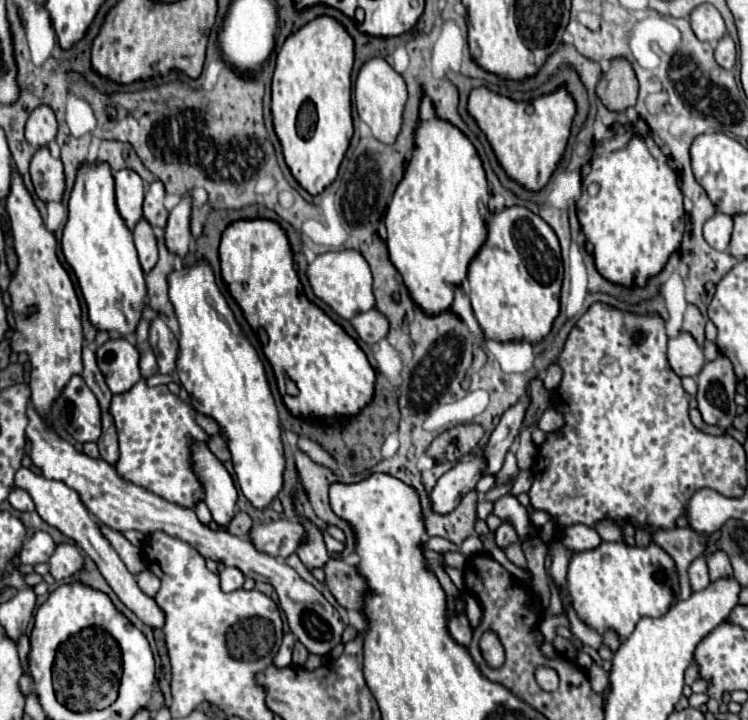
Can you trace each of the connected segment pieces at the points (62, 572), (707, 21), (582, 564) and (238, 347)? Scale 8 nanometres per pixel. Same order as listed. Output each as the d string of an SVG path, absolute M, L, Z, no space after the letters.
M60 543L56 546L48 563L50 565L50 574L55 581L62 581L62 579L74 575L76 571L80 571L84 561L82 561L82 553L76 545Z
M708 3L698 5L698 9L694 9L694 13L690 15L690 25L700 41L716 43L726 35L726 25L722 15L718 13L718 9L714 9L714 5Z
M602 541L596 549L572 553L566 573L566 587L578 617L588 627L600 633L604 633L606 629L614 629L622 641L622 637L628 637L634 631L634 625L642 617L660 617L662 613L666 613L678 591L678 573L672 557L656 543L650 543L648 547L640 547L640 545L626 545L624 541L620 543Z
M200 259L190 267L172 269L168 275L168 295L174 305L176 319L180 323L180 351L178 351L178 375L182 387L190 393L192 405L198 413L214 417L228 441L228 447L232 451L232 463L238 479L238 487L248 497L248 501L262 509L270 507L272 497L276 497L282 489L282 473L284 473L284 451L280 441L280 421L276 403L270 391L270 383L266 377L266 369L258 357L258 351L254 345L246 339L242 333L242 327L238 325L224 293L216 285L216 277L208 261Z

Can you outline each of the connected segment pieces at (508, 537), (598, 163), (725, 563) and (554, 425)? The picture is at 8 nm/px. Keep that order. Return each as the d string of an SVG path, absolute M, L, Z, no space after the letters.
M504 521L494 535L496 535L496 545L502 547L502 549L510 543L518 543L518 533L516 533L516 529L510 521Z
M632 131L606 139L602 143L602 155L598 155L590 165L592 169L584 179L576 211L586 239L594 245L596 267L612 283L644 285L648 277L660 273L668 257L680 249L684 233L684 197L678 187L676 171L670 167L670 159L662 153L652 135L642 137Z
M716 551L714 555L706 557L706 561L708 561L708 569L710 569L710 579L712 581L724 579L724 577L732 577L732 569L730 569L730 561L728 561L726 553Z
M548 407L548 409L544 411L544 415L540 417L540 421L538 421L538 427L540 427L542 431L546 431L546 433L550 433L550 431L554 431L554 429L560 429L560 427L562 427L562 413L556 411L554 407Z

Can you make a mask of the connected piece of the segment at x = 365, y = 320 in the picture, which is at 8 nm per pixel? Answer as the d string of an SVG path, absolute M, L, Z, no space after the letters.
M370 309L366 313L358 313L358 317L354 317L350 323L358 331L360 339L366 341L368 345L378 343L382 337L388 335L388 329L390 329L388 319L378 309Z

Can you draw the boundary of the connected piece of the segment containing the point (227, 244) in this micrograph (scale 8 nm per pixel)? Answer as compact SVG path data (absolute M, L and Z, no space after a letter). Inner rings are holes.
M240 219L240 221L230 223L226 227L226 231L222 233L220 265L222 265L222 277L224 277L232 297L242 307L246 321L252 325L252 329L264 327L268 331L268 345L264 347L264 355L276 373L276 381L278 381L282 399L294 415L332 421L338 415L356 415L362 407L366 407L372 401L374 375L376 375L372 365L368 363L368 359L366 359L364 351L358 347L358 343L336 321L332 321L320 307L316 307L304 295L304 287L302 287L298 273L294 269L288 237L276 221L272 221L272 219ZM286 377L290 377L296 383L296 387L300 391L296 397L286 393L286 387L284 387Z

